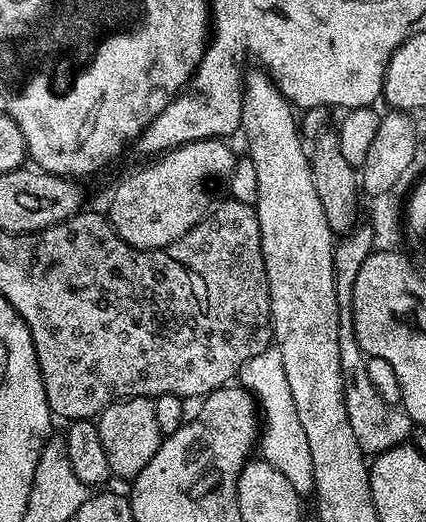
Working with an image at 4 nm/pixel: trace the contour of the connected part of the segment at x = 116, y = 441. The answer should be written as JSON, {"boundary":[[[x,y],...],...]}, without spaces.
{"boundary":[[[122,398],[112,402],[101,411],[96,419],[99,440],[103,440],[103,452],[107,452],[109,473],[114,479],[137,477],[155,456],[161,447],[162,432],[155,421],[155,401],[151,398]]]}

